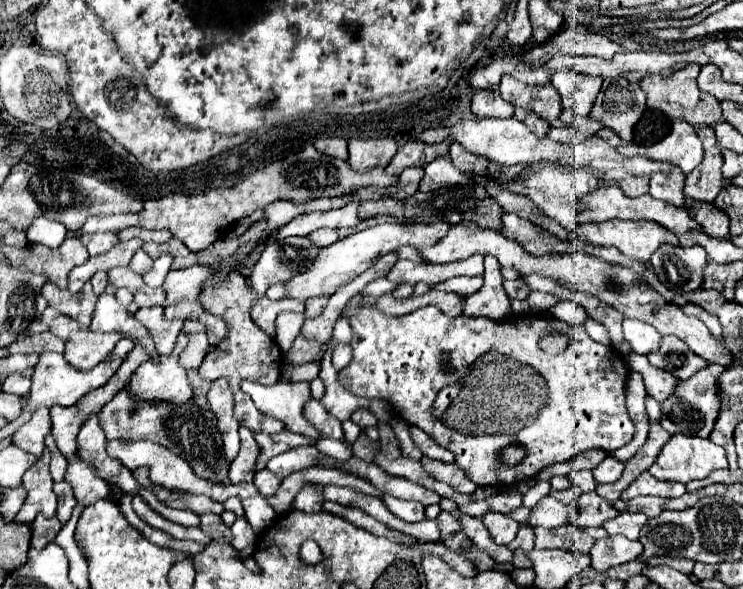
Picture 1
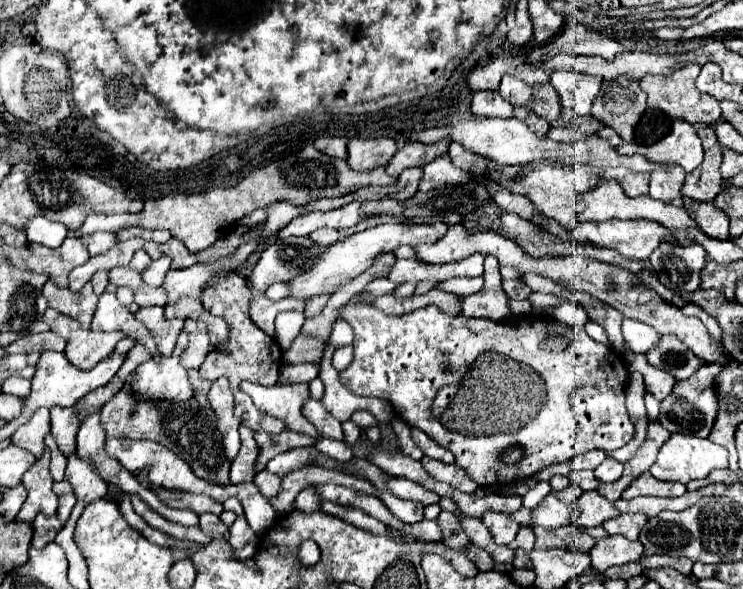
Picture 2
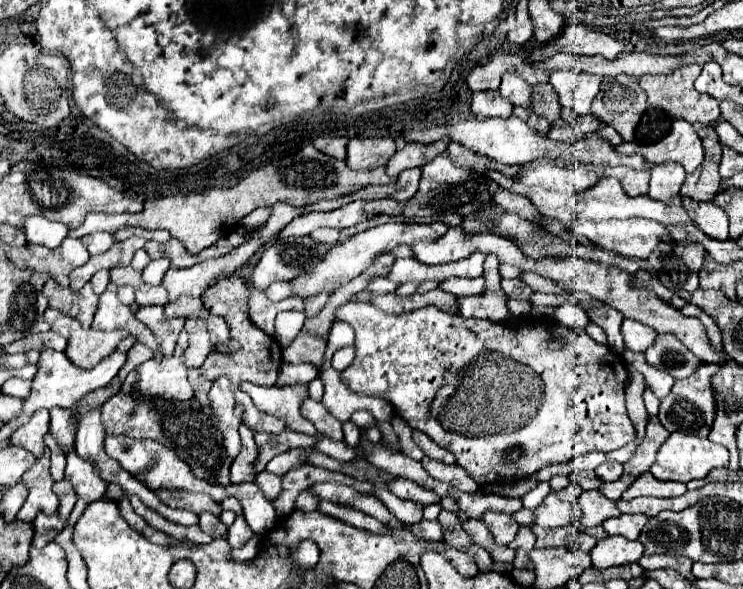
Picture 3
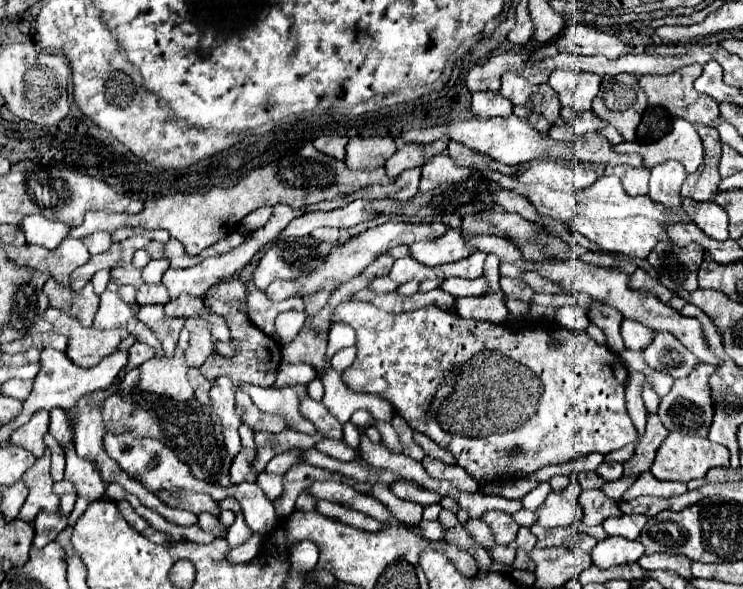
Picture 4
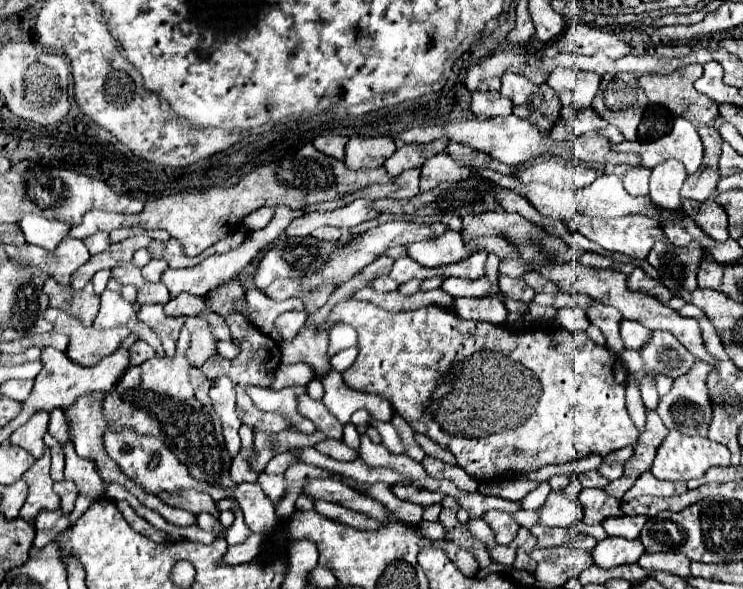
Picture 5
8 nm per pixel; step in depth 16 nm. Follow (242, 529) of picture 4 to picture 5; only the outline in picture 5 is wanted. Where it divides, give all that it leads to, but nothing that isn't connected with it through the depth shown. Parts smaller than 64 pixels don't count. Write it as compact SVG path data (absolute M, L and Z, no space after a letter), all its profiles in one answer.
M236 510L234 516L236 516L234 524L226 530L226 540L228 540L228 544L230 544L230 542L244 542L244 540L246 540L246 538L251 534L250 528L248 528L246 522L244 522L242 512Z

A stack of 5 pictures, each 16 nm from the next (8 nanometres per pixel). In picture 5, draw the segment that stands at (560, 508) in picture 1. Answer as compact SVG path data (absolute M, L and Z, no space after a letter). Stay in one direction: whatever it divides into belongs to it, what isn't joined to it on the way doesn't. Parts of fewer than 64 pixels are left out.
M550 492L544 506L538 510L542 526L572 526L582 518L580 502L570 502L562 492Z

